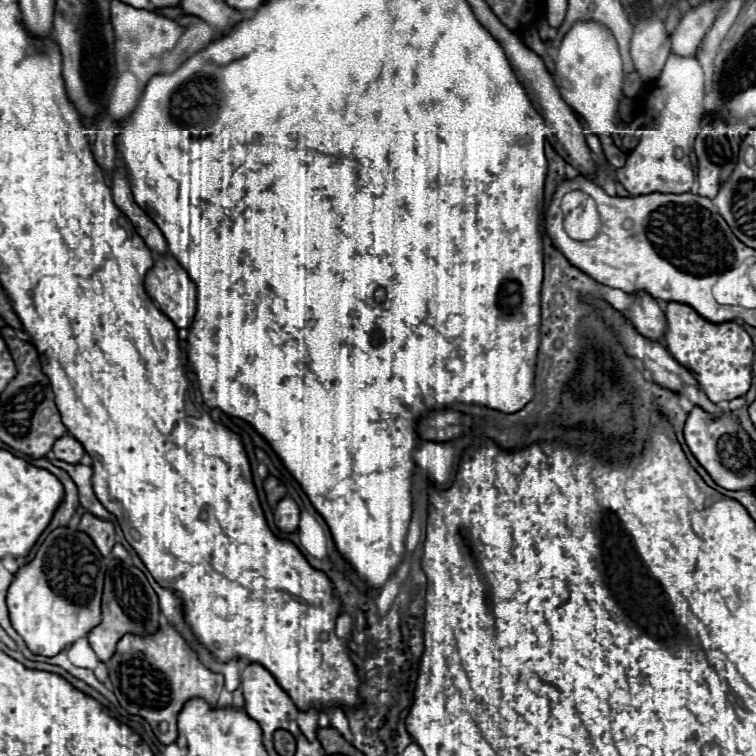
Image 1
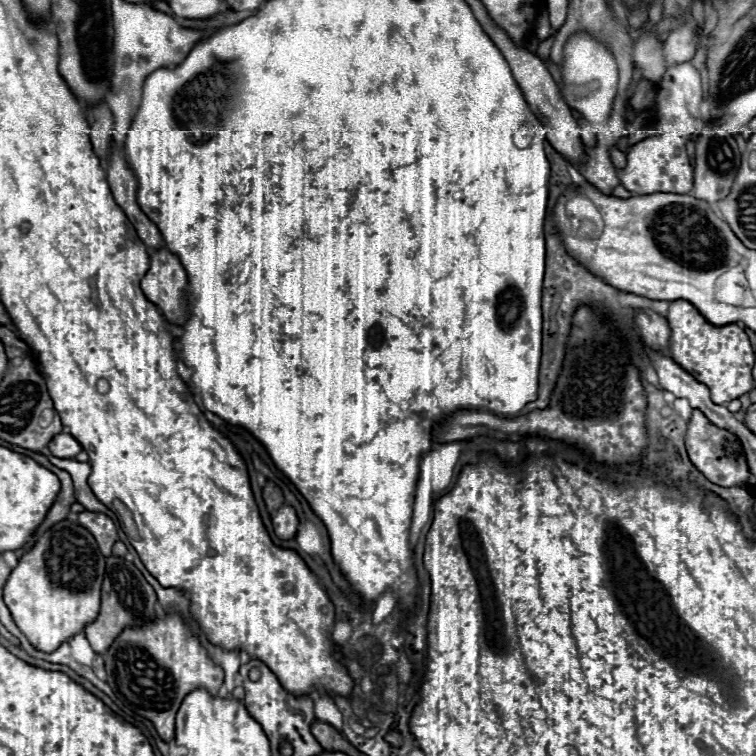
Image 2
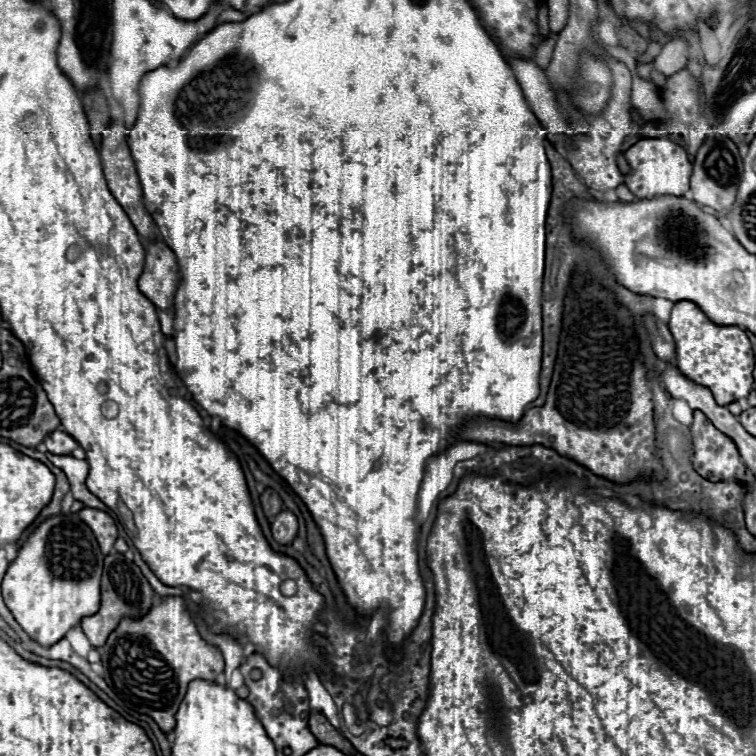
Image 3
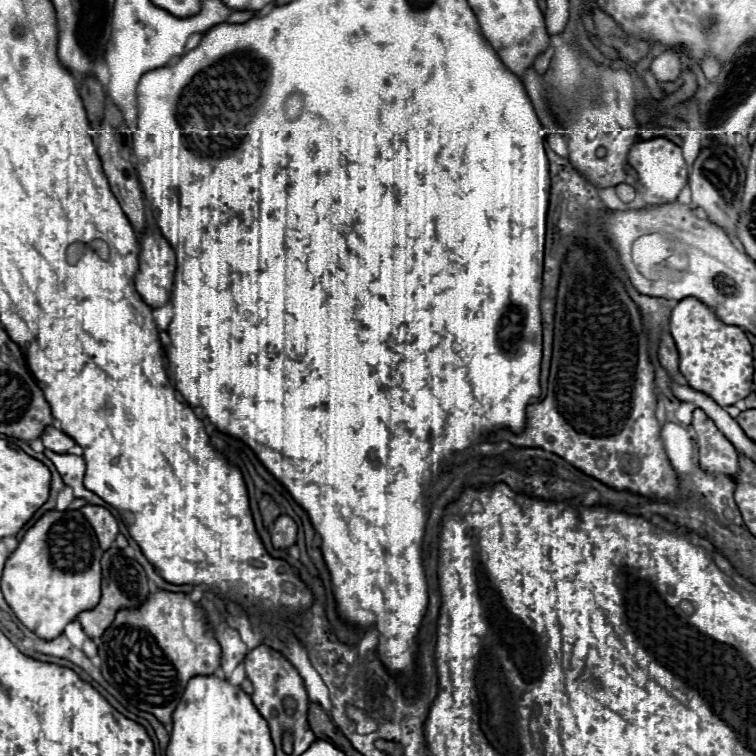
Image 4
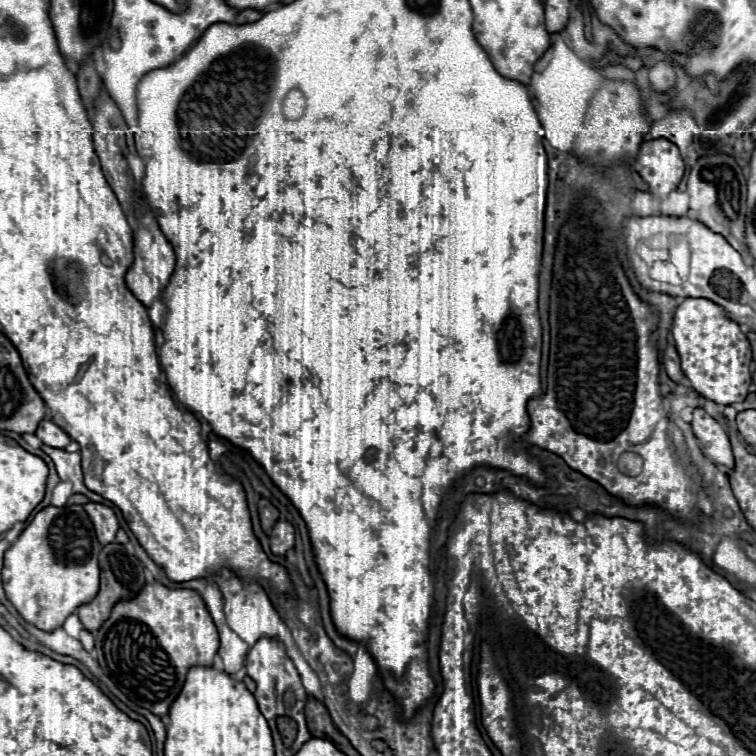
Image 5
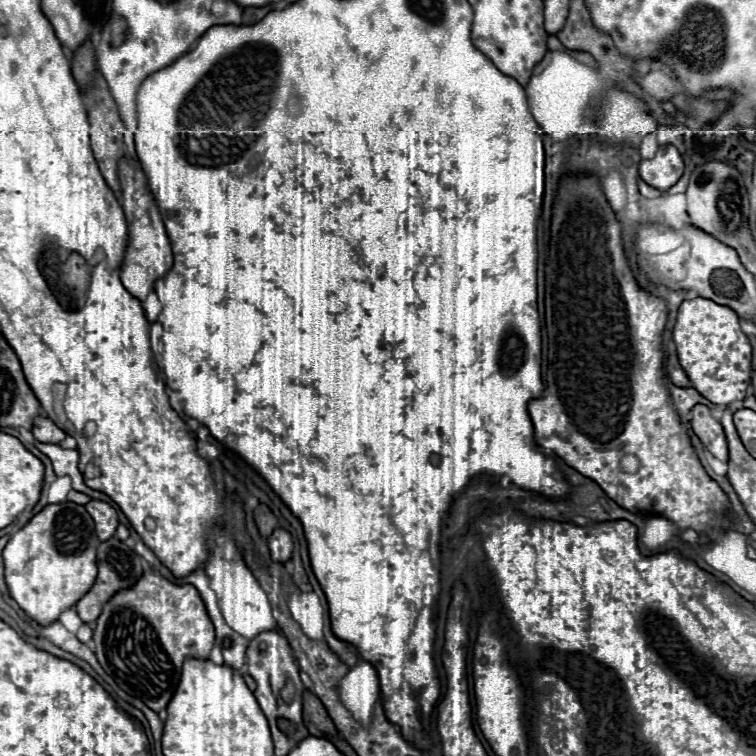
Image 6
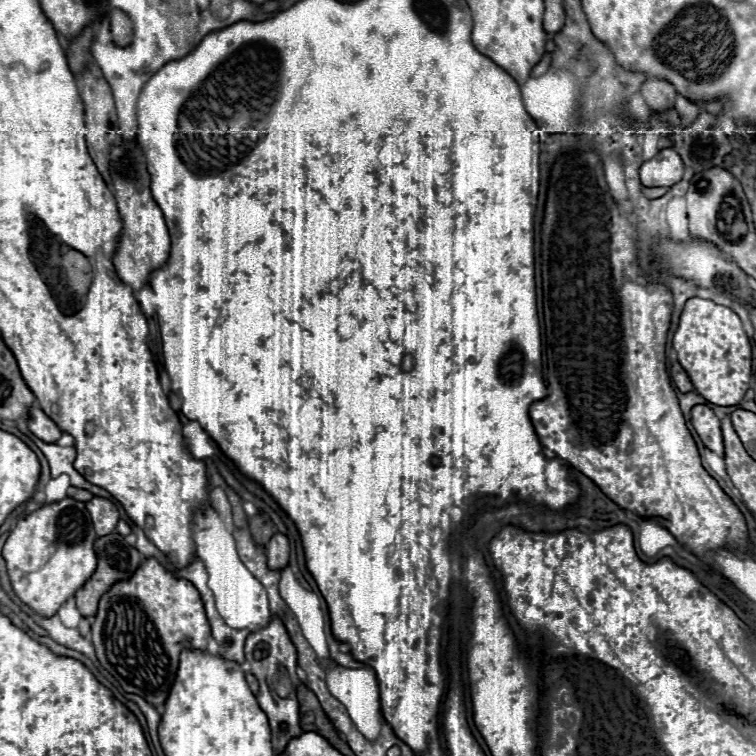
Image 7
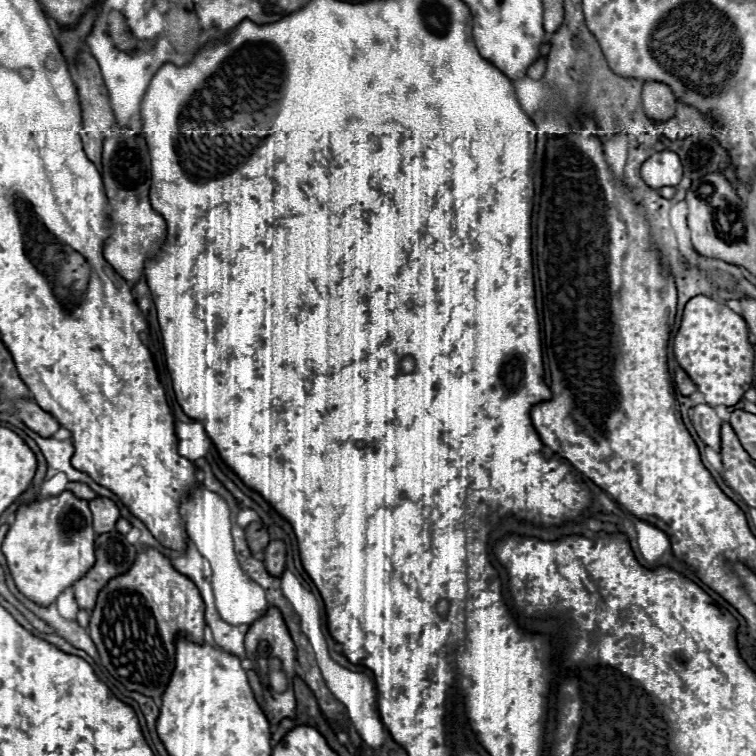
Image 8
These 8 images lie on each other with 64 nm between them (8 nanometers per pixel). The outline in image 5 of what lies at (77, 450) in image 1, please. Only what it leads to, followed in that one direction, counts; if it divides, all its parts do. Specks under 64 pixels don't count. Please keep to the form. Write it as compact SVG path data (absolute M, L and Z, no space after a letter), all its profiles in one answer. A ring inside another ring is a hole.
M42 420L42 424L38 424L38 432L36 436L52 448L64 448L70 444L70 436L66 436L66 432L62 432L54 422L50 420Z

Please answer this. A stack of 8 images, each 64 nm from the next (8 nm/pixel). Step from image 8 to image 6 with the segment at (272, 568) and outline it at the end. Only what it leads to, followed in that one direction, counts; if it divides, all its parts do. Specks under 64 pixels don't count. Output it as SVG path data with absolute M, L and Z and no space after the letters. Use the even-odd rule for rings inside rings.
M278 528L268 538L268 548L270 548L272 562L286 564L290 560L290 554L292 554L292 536L286 530Z

